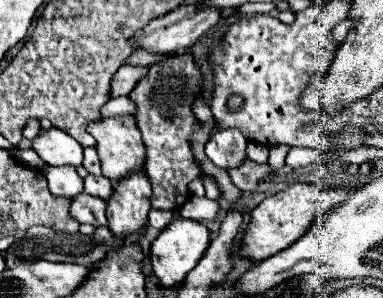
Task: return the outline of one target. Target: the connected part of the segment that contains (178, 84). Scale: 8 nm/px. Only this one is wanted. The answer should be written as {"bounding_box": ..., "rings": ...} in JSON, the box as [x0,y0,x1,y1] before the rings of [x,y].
{"bounding_box":[130,54,200,210],"rings":[[[184,54],[152,64],[148,76],[144,76],[130,94],[138,106],[136,122],[146,146],[146,174],[154,190],[151,207],[156,210],[180,210],[188,200],[188,182],[200,178],[200,168],[190,152],[190,136],[198,128],[192,114],[192,102],[200,90],[200,70],[196,68],[194,58]]]}

